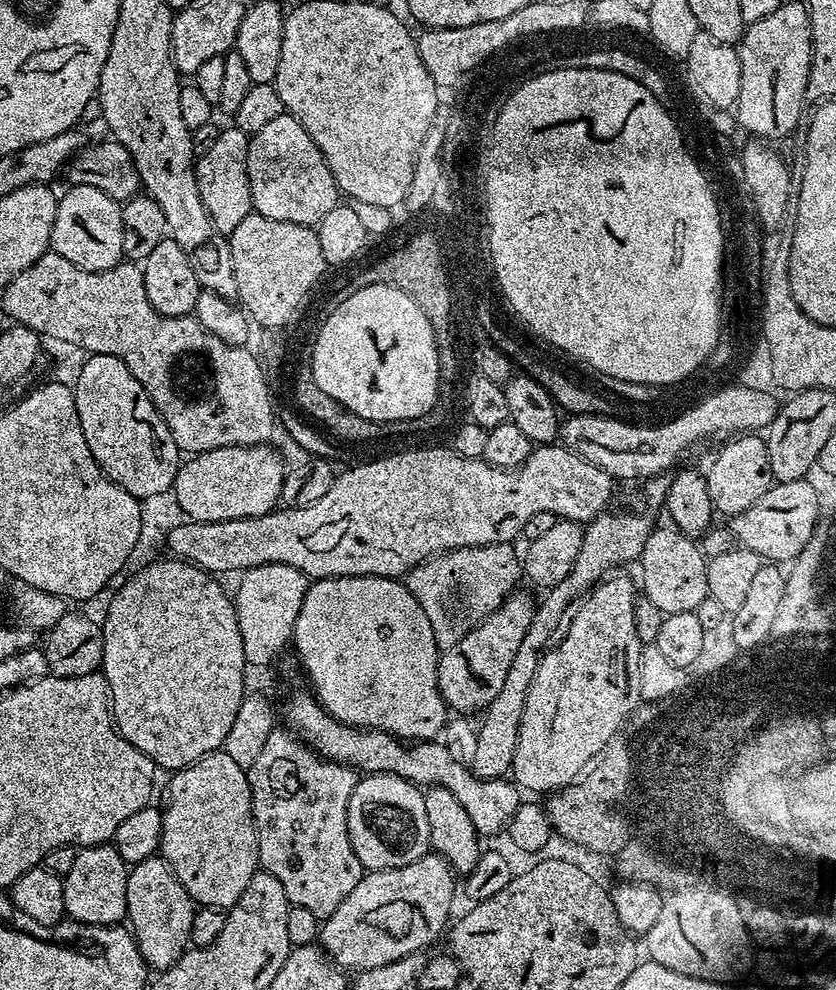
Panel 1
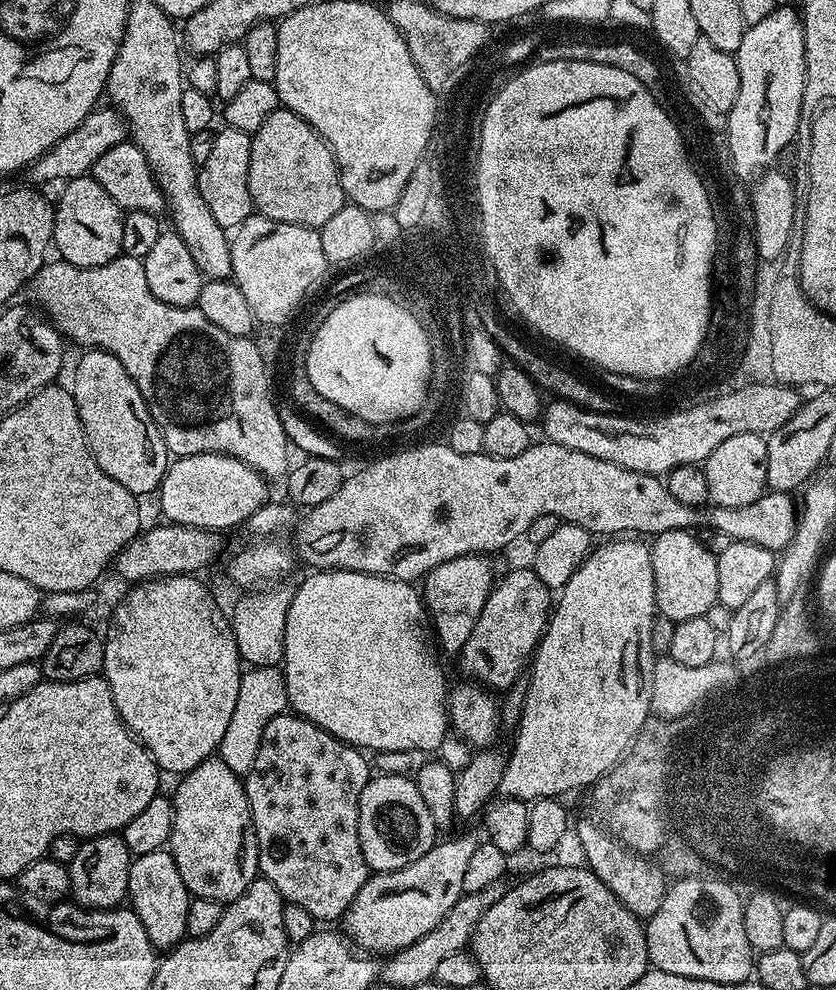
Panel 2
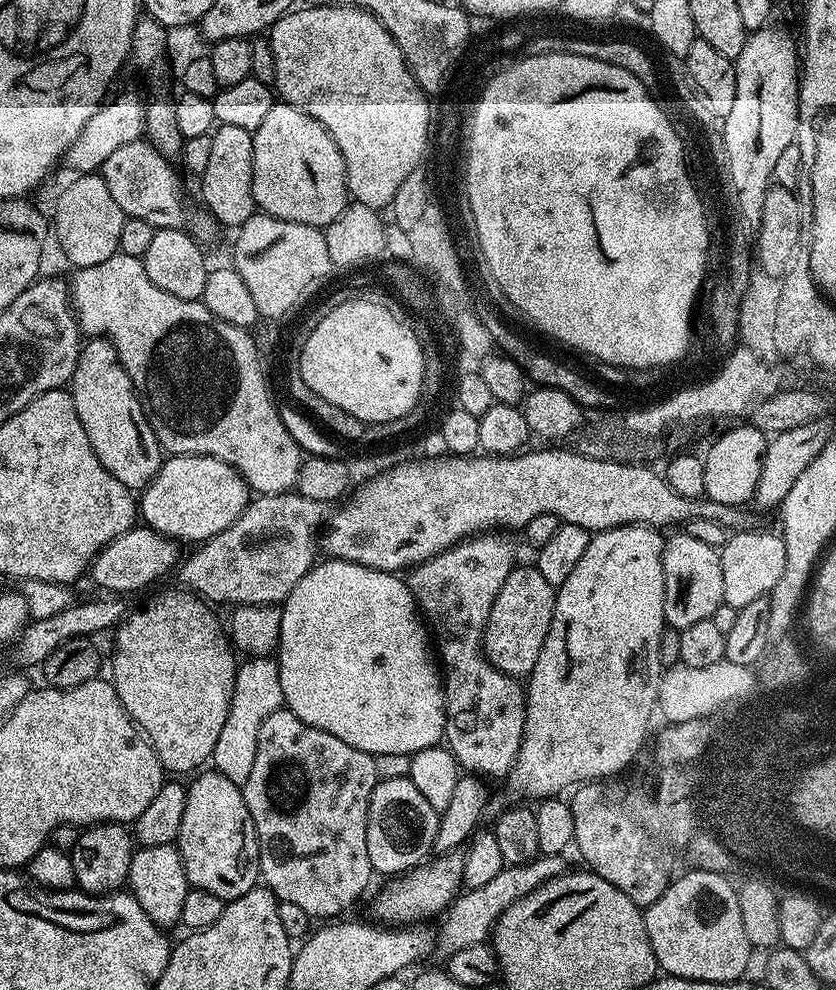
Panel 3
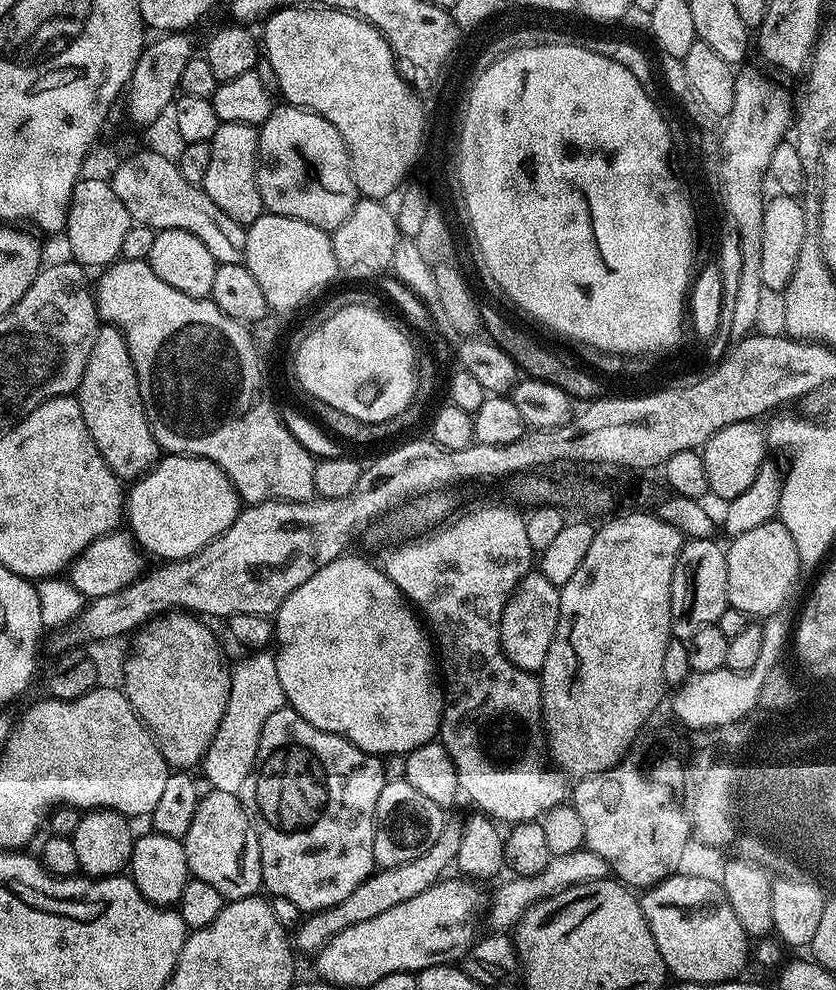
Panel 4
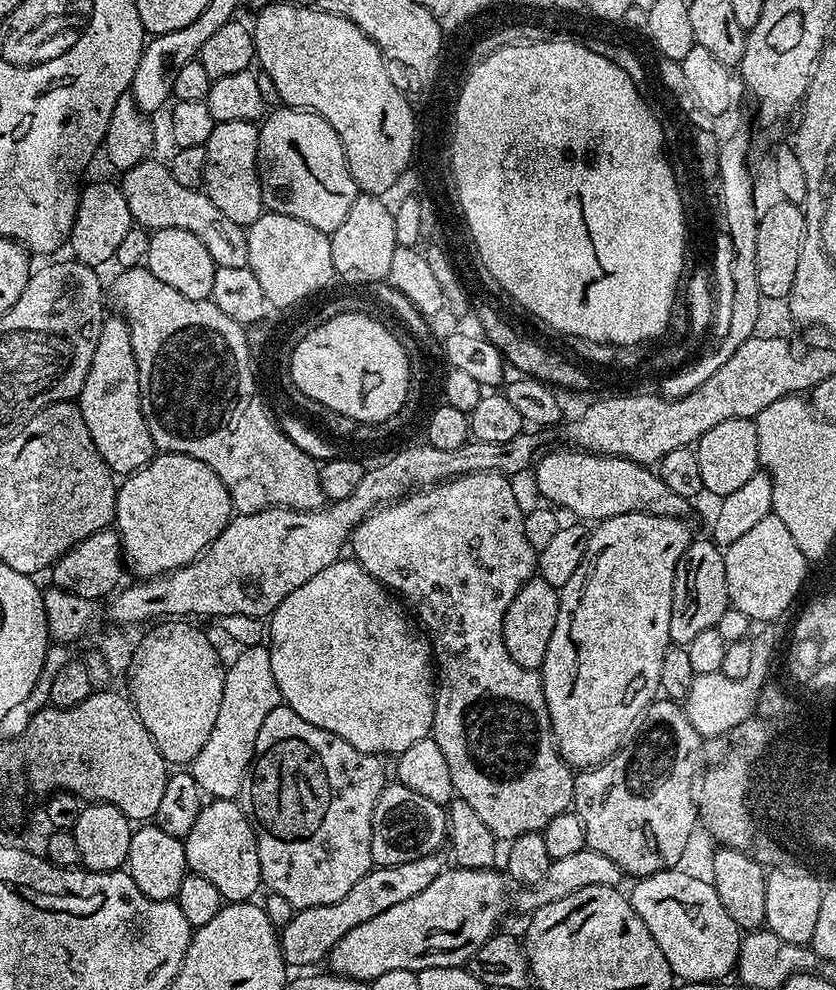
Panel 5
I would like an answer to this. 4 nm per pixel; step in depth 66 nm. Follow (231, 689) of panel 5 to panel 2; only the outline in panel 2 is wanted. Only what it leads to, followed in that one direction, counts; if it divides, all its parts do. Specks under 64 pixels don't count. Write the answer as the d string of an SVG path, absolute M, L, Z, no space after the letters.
M249 667L240 677L238 686L238 702L234 705L234 715L228 720L226 734L222 734L222 742L218 749L218 758L234 770L241 778L247 777L254 766L254 758L258 758L258 746L262 742L262 730L266 730L266 722L270 718L285 715L289 707L288 691L284 685L284 673L279 667Z

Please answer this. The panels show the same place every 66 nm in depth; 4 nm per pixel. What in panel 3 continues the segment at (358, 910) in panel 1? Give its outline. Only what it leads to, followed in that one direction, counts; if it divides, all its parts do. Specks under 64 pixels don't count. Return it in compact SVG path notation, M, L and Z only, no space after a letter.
M464 852L441 853L422 865L417 865L411 872L389 881L374 902L373 916L377 921L390 926L408 926L419 923L422 918L440 915L456 899L463 887Z

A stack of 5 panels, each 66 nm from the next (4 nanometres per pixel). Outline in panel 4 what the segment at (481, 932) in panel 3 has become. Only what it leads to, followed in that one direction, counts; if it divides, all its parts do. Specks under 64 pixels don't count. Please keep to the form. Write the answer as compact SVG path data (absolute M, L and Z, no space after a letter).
M579 848L570 854L553 856L538 870L536 876L512 876L492 896L492 905L488 908L488 924L493 933L504 934L515 929L516 923L523 918L528 908L533 908L539 900L550 898L562 890L566 890L575 884L585 884L591 880L607 880L610 873L608 863L598 854L588 851L587 848Z

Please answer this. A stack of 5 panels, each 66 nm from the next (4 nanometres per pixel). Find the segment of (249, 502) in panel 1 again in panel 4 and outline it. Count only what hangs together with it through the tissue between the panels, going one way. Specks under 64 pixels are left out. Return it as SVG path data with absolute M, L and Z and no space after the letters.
M165 455L126 492L126 524L131 535L145 553L153 552L164 562L181 560L205 548L236 521L240 511L242 501L230 478L201 456Z

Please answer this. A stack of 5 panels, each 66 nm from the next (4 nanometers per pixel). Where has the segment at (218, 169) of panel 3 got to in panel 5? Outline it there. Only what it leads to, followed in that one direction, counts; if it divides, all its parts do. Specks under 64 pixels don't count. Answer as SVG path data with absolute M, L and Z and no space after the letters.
M251 120L222 122L217 124L208 143L204 145L206 174L203 191L208 193L210 202L214 202L214 206L218 206L222 214L226 214L226 218L245 226L254 223L266 211L260 189L260 175L256 169L259 133L259 127Z

